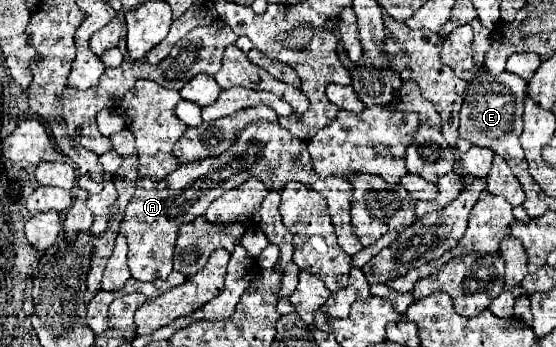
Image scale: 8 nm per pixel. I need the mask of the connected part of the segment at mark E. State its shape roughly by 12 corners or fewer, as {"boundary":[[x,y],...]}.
{"boundary":[[480,70],[460,138],[496,150],[532,190],[522,132],[526,82]]}

